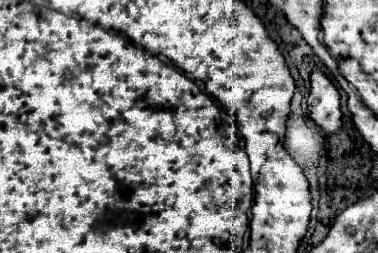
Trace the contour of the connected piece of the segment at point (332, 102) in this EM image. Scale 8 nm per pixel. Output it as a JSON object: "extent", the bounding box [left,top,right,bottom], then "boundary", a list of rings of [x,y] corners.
{"extent":[307,71,341,133],"boundary":[[[321,71],[311,73],[311,91],[307,97],[307,105],[309,105],[309,117],[325,131],[335,133],[341,129],[339,91]]]}

